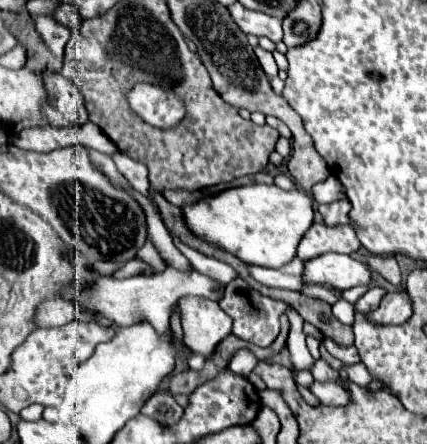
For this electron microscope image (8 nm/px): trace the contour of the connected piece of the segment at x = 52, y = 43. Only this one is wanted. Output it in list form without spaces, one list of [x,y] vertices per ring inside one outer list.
[[[33,16],[35,20],[35,28],[37,32],[41,34],[43,42],[47,44],[47,48],[63,60],[63,54],[65,54],[65,44],[71,36],[71,30],[63,24],[59,24],[53,16]]]

